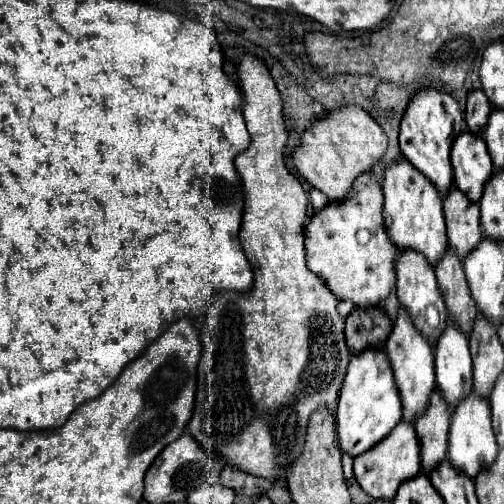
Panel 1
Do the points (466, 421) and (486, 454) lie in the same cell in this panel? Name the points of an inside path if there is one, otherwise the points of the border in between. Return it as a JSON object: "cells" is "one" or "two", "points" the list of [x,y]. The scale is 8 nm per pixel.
{"cells":"one","points":[[477,438]]}

